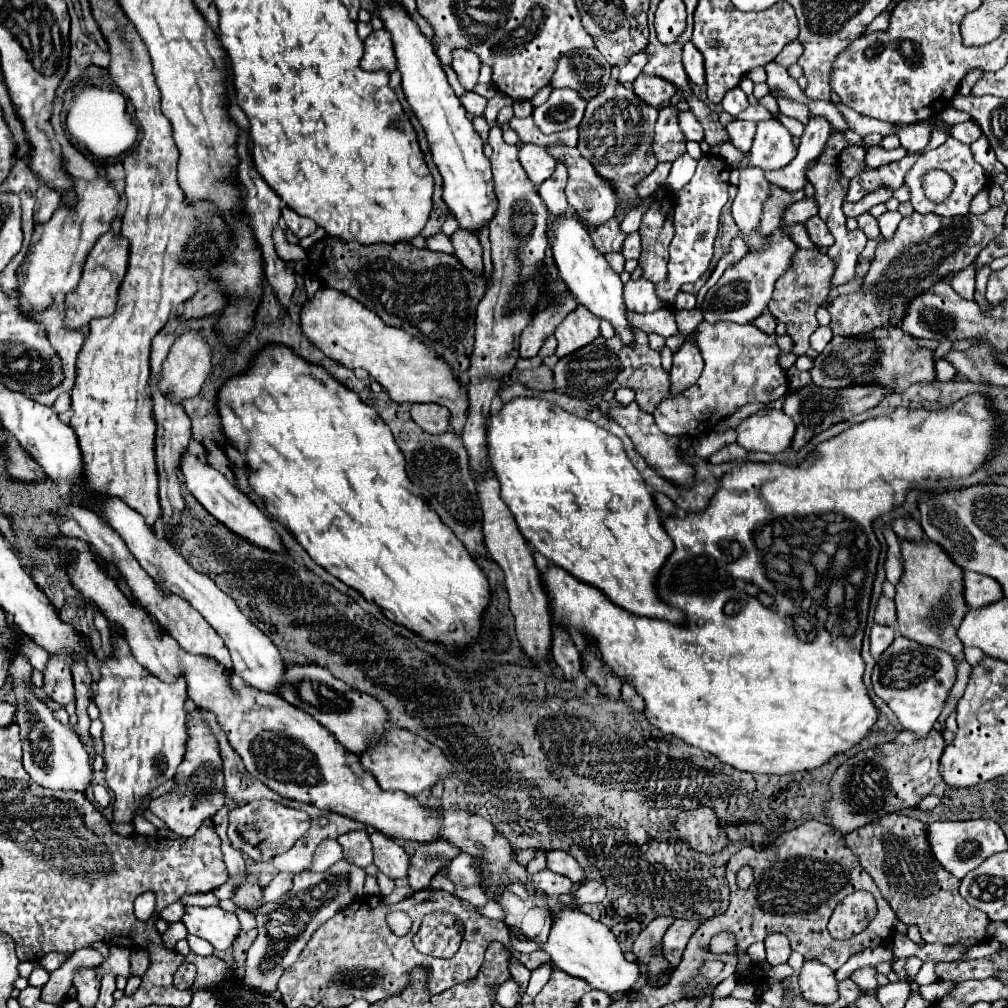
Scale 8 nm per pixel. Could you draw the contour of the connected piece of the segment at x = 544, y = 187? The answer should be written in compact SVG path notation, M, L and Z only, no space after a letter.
M557 162L553 176L549 180L545 180L537 190L539 196L543 198L543 202L547 204L549 212L565 212L565 210L569 212L569 210L573 210L565 200L565 192L563 192L565 184L567 184L567 168L565 168L563 162Z

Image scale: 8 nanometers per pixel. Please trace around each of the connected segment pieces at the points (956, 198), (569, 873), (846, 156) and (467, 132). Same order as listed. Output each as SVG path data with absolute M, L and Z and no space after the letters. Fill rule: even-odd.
M949 136L939 148L925 152L925 154L909 168L909 172L905 174L905 184L907 184L909 190L911 190L911 204L913 204L913 208L915 208L917 212L921 212L921 214L933 212L933 214L939 214L939 216L945 216L945 218L947 218L947 216L955 216L955 214L967 214L967 212L969 212L969 202L971 202L971 198L973 198L981 188L985 188L985 186L991 184L991 176L987 176L987 172L983 172L983 168L979 168L979 164L975 164L973 154L971 154L971 150L969 150L967 144L961 144L961 142L957 142L955 138ZM931 168L945 170L945 172L949 172L949 174L955 178L955 188L953 188L953 192L951 192L949 198L947 198L945 202L941 202L941 204L933 204L931 200L927 200L927 198L923 196L921 176L923 176L927 170L931 170Z
M563 850L547 852L547 868L551 872L567 876L571 882L581 882L585 878L585 870L581 868L581 864Z
M850 146L841 155L839 170L848 179L855 177L865 168L865 150L861 147Z
M379 8L385 30L391 32L397 56L397 70L403 76L405 98L425 130L433 162L443 176L443 200L455 214L459 226L479 230L495 214L495 192L491 180L491 166L483 154L483 140L473 128L473 122L455 96L441 68L431 42L421 34L419 26L405 12L405 8Z

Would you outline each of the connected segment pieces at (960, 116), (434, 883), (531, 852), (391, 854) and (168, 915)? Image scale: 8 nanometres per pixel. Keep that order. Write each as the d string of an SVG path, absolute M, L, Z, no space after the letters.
M951 104L947 106L947 108L943 108L941 112L939 112L939 118L945 122L945 124L959 124L959 122L967 122L971 116L967 116L965 112L961 112L961 110L957 110L957 108L953 108Z
M449 862L443 864L443 866L433 874L433 878L431 878L431 886L429 886L429 888L433 888L433 890L445 890L445 892L449 892L451 896L455 896L455 894L453 894L455 884L449 880L449 876L447 876L447 868L449 868Z
M528 848L526 850L515 849L514 857L522 865L527 866L528 863L533 859L537 851L546 853L544 849Z
M379 832L371 834L371 842L373 842L375 866L385 876L389 876L391 880L407 878L407 874L409 874L409 854L401 846L397 846L393 840L385 838Z
M179 900L179 902L171 904L171 906L167 906L159 916L161 916L163 920L167 920L167 922L177 922L177 920L181 920L183 912L185 912L185 904Z

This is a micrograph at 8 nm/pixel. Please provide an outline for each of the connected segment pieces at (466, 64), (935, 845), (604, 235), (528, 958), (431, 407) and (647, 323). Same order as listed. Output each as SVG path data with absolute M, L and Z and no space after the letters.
M455 48L453 50L453 60L451 60L451 68L457 72L461 84L467 90L473 90L477 84L477 76L479 76L479 58L475 52L471 52L469 48Z
M965 820L965 822L931 822L927 824L929 850L937 862L957 878L965 878L967 872L977 868L989 856L1007 850L1007 838L1001 826L993 820Z
M611 218L607 224L599 226L597 230L589 230L593 242L595 242L595 248L601 252L601 254L609 254L609 252L619 252L623 240L625 240L625 234L621 234L619 230L619 222L615 218Z
M513 950L513 954L529 968L529 970L533 970L533 968L537 968L537 966L541 966L543 962L547 962L547 956L543 956L543 952L531 952L531 954L519 954L519 952L515 952Z
M433 402L413 404L411 412L413 412L413 420L425 432L443 434L443 432L451 430L451 422L449 422L451 420L451 412L445 406L441 406L441 404L433 404Z
M661 308L653 314L635 314L629 312L629 324L643 332L657 332L660 336L667 339L673 334L677 334L677 325L674 321L675 313L667 308Z

